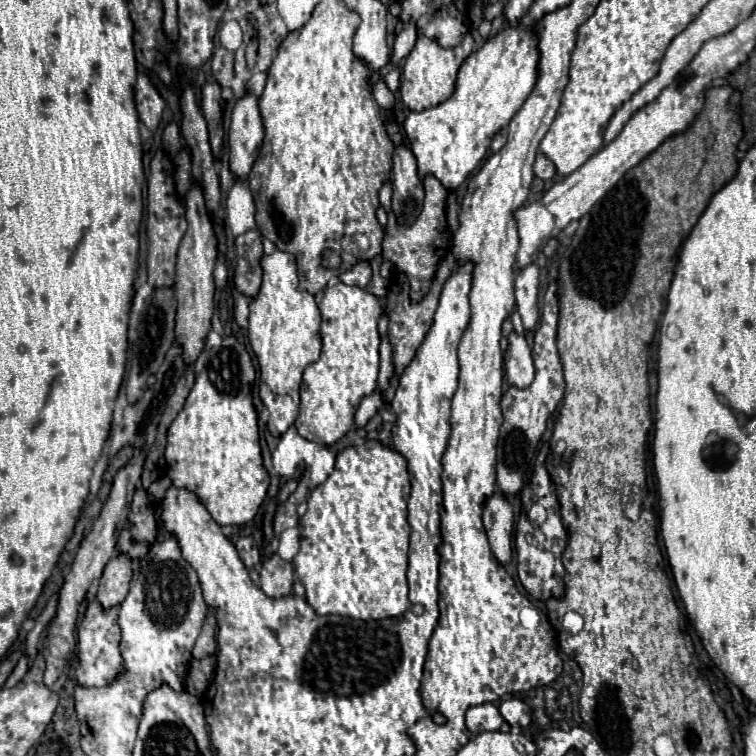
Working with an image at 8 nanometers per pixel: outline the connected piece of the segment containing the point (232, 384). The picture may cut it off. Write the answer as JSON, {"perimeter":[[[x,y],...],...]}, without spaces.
{"perimeter":[[[226,336],[220,348],[208,352],[208,364],[196,376],[182,412],[168,428],[168,476],[178,488],[194,492],[220,526],[250,522],[270,484],[262,464],[258,412],[252,402],[256,370],[236,336]]]}

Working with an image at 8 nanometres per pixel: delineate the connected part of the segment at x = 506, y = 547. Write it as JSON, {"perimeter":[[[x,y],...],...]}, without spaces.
{"perimeter":[[[494,494],[484,506],[484,528],[496,560],[506,566],[512,560],[512,528],[514,512],[502,494]]]}

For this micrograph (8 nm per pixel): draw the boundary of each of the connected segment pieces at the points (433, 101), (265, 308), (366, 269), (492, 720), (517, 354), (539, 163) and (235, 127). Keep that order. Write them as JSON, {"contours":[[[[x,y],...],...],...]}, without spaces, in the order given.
{"contours":[[[[466,34],[456,48],[442,48],[430,38],[418,38],[414,50],[408,54],[402,68],[402,84],[400,84],[402,102],[410,110],[426,110],[448,100],[456,88],[458,70],[472,52],[474,52],[474,40],[470,34]]],[[[276,248],[272,254],[264,254],[260,264],[264,270],[264,280],[262,280],[260,292],[250,300],[250,326],[248,326],[250,334],[248,336],[250,336],[252,350],[260,364],[260,398],[270,412],[268,428],[272,436],[280,436],[282,432],[288,430],[288,426],[294,424],[298,416],[302,372],[308,364],[316,362],[320,356],[320,334],[318,334],[320,332],[320,310],[314,302],[314,296],[298,288],[298,266],[296,266],[294,256],[290,256],[290,252],[282,252]]],[[[360,262],[360,264],[356,264],[354,268],[342,272],[338,278],[340,278],[340,282],[344,282],[344,284],[348,284],[348,286],[366,288],[368,282],[370,282],[370,276],[372,276],[370,264],[368,264],[368,262]]],[[[490,702],[480,704],[480,706],[472,706],[466,712],[466,728],[472,734],[480,734],[480,732],[488,732],[488,730],[500,730],[502,722],[504,720],[502,720],[498,708]]],[[[514,332],[508,338],[508,350],[504,354],[504,370],[506,380],[510,386],[516,388],[528,388],[534,380],[534,364],[532,364],[532,352],[522,336],[516,336]]],[[[538,154],[538,156],[536,156],[536,162],[534,162],[534,174],[536,174],[538,178],[542,178],[542,180],[550,180],[550,178],[554,178],[556,168],[554,168],[554,164],[552,164],[546,156]]],[[[248,92],[236,102],[228,134],[230,168],[238,178],[246,178],[264,138],[258,96]]]]}

